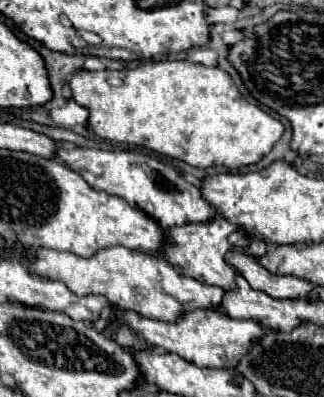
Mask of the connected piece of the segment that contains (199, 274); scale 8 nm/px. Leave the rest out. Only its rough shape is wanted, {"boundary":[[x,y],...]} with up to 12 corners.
{"boundary":[[221,214],[165,232],[163,256],[199,282],[235,290],[225,262],[239,226]]}

